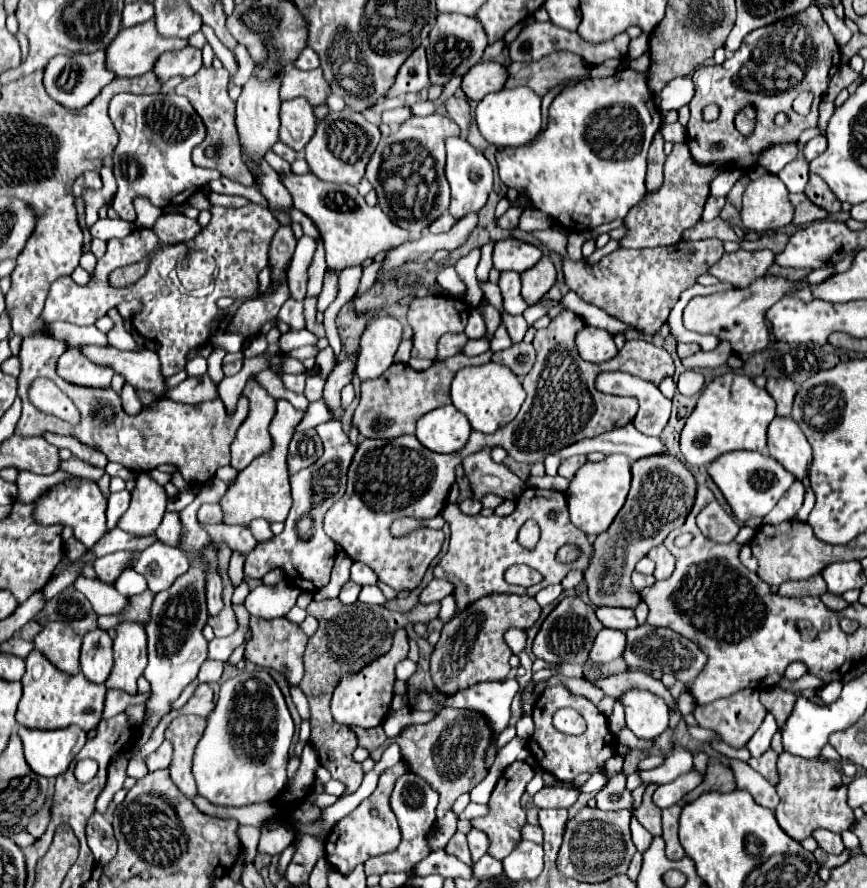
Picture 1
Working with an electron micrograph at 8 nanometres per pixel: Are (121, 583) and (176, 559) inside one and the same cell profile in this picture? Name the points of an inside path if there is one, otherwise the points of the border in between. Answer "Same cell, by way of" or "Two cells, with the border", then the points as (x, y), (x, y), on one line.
Two cells, with the border (132, 568), (139, 575), (142, 575), (145, 578), (145, 581), (147, 582), (149, 589)

